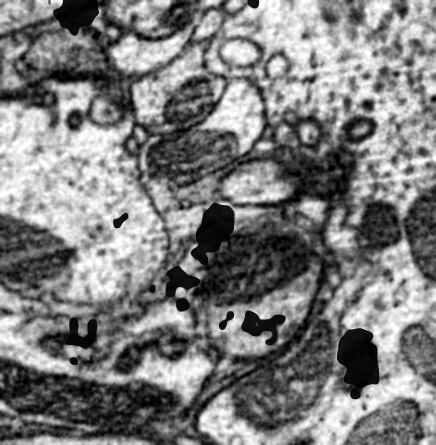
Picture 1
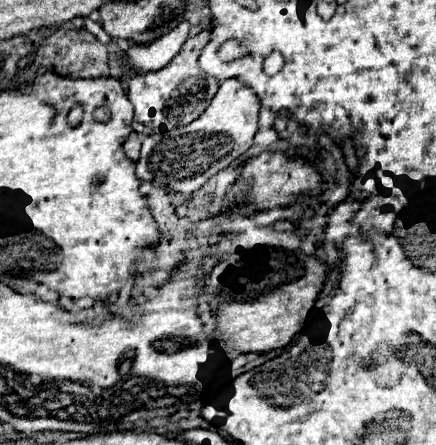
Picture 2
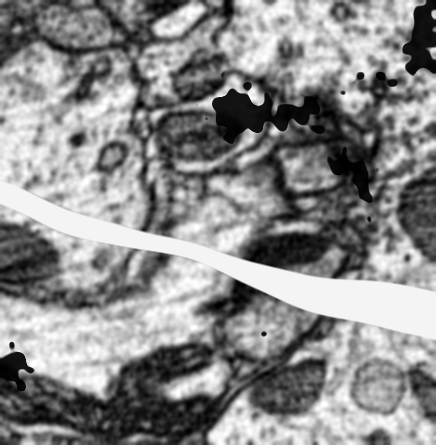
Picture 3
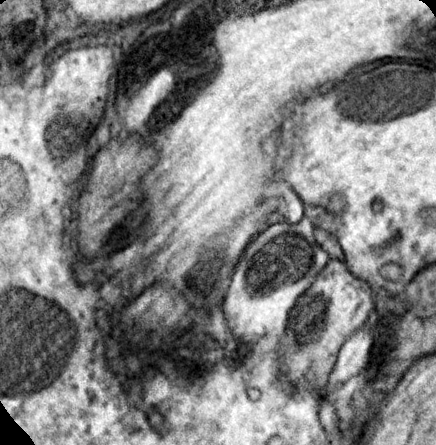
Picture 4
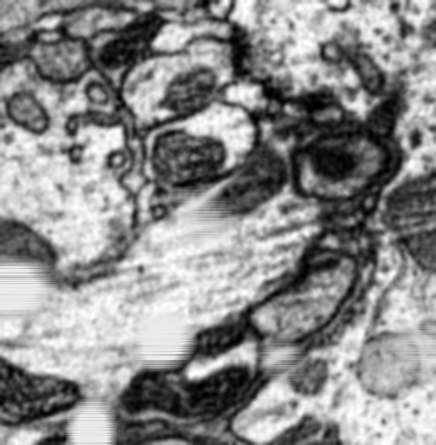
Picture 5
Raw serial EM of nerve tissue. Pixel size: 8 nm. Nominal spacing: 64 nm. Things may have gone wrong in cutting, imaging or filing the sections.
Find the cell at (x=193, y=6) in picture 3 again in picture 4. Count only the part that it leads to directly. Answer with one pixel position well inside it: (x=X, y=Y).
(x=352, y=355)

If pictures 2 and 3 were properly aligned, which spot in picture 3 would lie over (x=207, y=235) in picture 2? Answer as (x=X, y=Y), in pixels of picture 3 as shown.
(x=213, y=220)

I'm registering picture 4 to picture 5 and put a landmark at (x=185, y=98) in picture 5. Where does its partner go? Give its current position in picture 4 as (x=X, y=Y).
(x=311, y=312)

